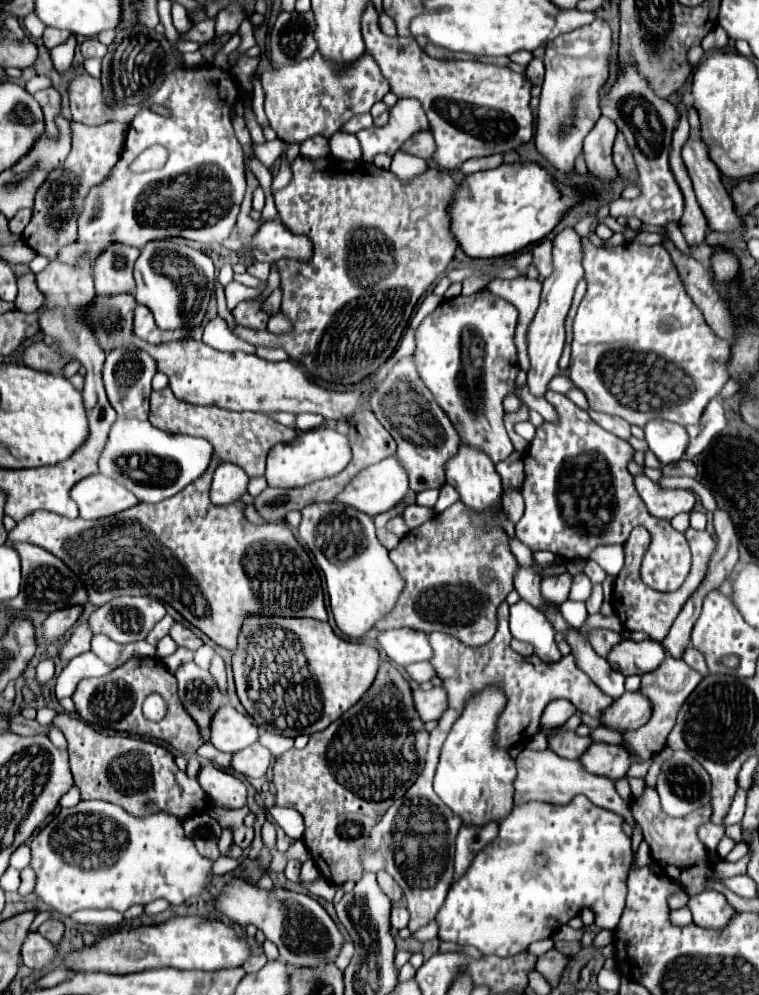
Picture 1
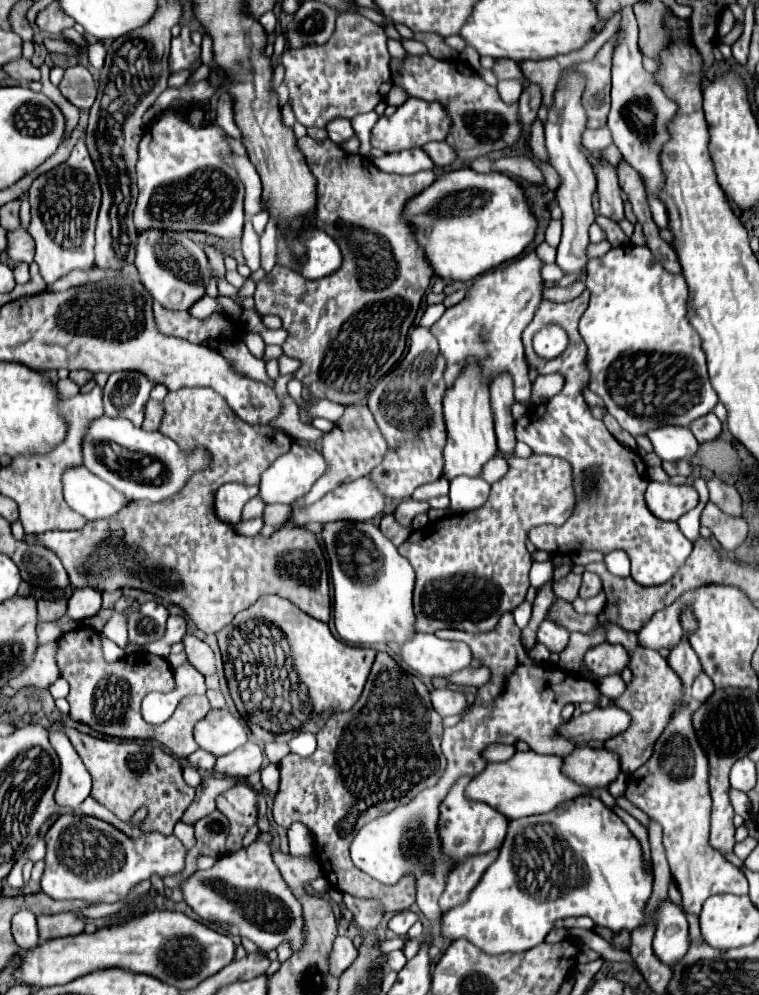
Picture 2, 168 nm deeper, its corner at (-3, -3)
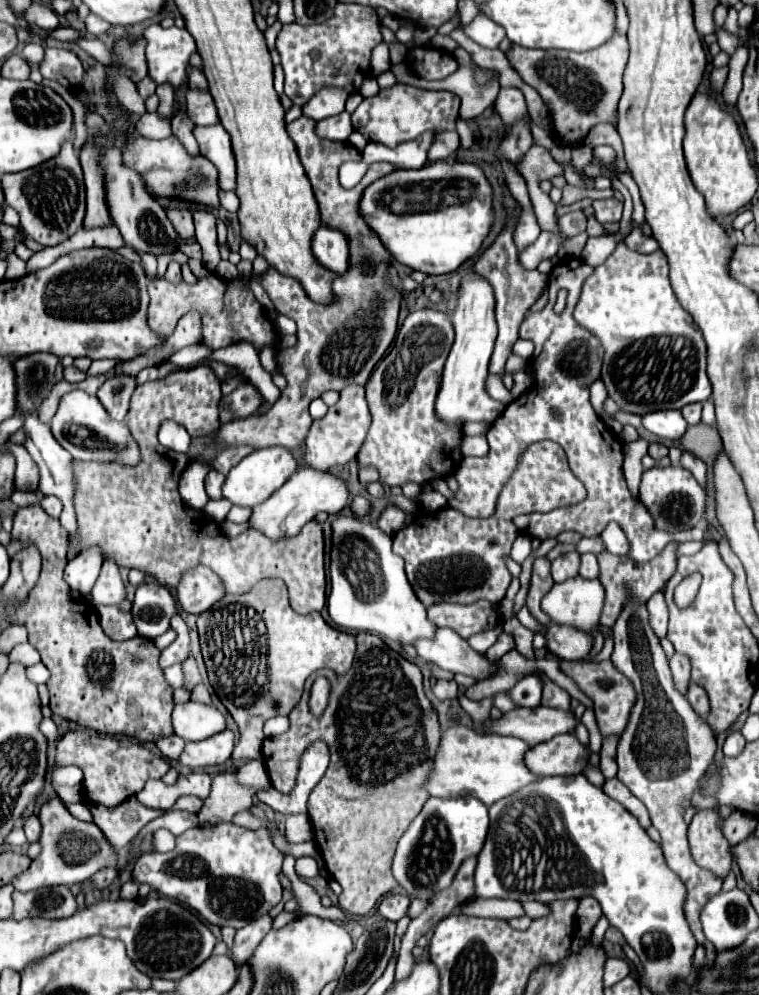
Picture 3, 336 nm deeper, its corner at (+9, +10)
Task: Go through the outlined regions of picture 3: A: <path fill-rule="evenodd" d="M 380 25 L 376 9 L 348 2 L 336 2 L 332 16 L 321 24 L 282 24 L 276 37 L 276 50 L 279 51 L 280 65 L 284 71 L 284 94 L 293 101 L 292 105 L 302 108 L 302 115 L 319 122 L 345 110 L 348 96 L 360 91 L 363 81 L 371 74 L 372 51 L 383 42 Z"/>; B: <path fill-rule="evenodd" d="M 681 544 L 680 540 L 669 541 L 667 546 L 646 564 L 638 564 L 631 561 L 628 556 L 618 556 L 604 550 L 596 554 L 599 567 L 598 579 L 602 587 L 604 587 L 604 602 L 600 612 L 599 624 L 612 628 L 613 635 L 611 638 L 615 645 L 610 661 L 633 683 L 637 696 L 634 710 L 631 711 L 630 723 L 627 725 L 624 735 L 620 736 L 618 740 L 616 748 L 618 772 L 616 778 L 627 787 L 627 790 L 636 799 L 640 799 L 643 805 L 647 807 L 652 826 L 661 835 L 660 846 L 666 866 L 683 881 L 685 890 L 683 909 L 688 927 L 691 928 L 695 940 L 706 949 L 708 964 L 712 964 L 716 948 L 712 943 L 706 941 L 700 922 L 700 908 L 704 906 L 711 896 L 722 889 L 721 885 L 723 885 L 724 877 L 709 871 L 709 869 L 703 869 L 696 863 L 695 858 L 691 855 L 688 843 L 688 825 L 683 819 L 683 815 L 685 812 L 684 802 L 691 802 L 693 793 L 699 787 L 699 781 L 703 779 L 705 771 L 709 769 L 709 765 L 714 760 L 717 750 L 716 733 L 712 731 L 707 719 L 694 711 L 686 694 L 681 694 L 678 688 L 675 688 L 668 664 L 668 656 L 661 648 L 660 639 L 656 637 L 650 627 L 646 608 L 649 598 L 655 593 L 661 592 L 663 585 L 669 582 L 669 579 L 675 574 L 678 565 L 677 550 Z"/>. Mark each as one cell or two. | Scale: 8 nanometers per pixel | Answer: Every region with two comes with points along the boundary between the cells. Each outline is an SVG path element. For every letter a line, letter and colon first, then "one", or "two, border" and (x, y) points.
A: two, border (348, 95), (343, 89), (338, 89), (335, 86), (325, 86), (315, 93), (302, 107)
B: two, border (645, 604), (633, 600), (630, 601), (622, 609), (612, 628)

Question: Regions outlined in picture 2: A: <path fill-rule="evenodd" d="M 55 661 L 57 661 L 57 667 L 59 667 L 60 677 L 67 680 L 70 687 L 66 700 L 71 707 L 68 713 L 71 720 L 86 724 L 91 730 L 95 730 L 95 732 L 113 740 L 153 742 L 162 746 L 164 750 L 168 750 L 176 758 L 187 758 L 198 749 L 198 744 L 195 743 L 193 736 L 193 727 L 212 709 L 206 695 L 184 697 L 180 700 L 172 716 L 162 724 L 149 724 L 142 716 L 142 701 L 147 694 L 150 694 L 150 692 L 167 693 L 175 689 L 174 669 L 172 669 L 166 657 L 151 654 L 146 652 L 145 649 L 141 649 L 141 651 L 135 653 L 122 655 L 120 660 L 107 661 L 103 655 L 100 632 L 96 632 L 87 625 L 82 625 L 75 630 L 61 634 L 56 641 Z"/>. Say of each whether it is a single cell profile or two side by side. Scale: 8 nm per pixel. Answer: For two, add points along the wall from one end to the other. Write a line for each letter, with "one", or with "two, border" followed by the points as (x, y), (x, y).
A: one

